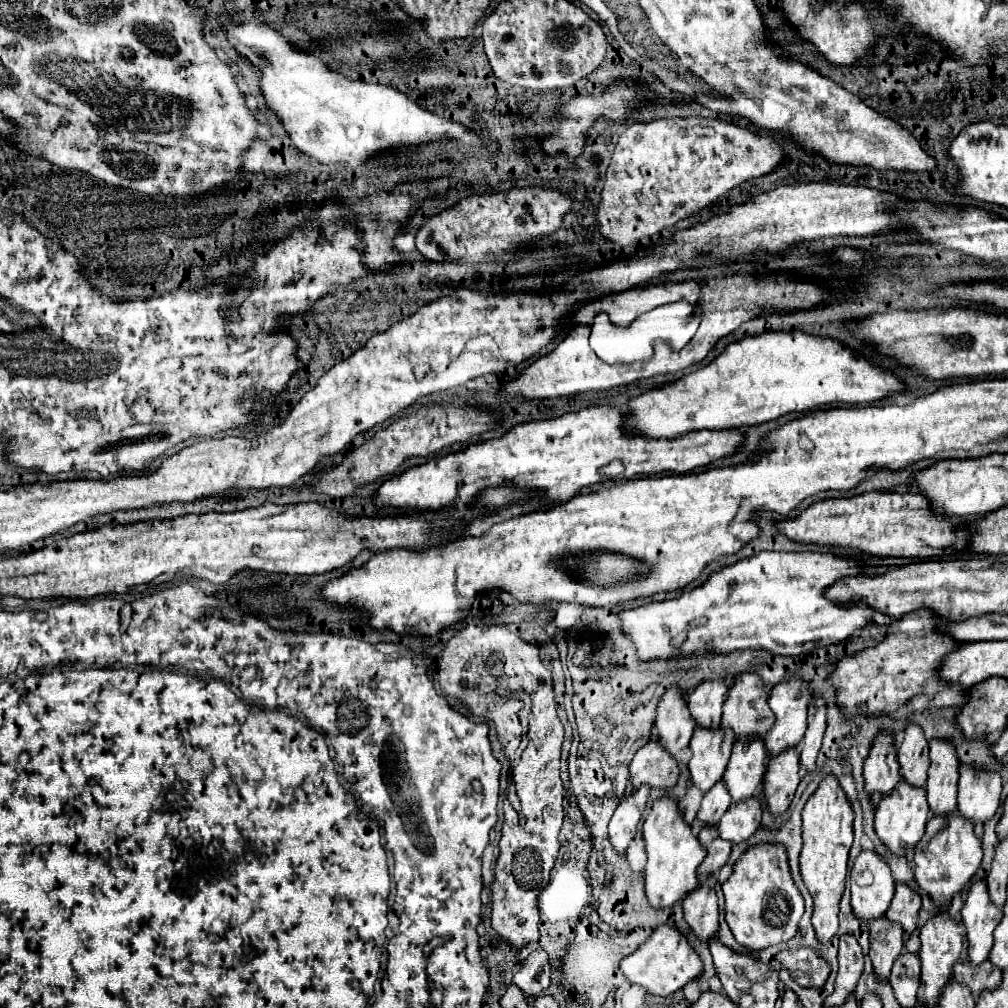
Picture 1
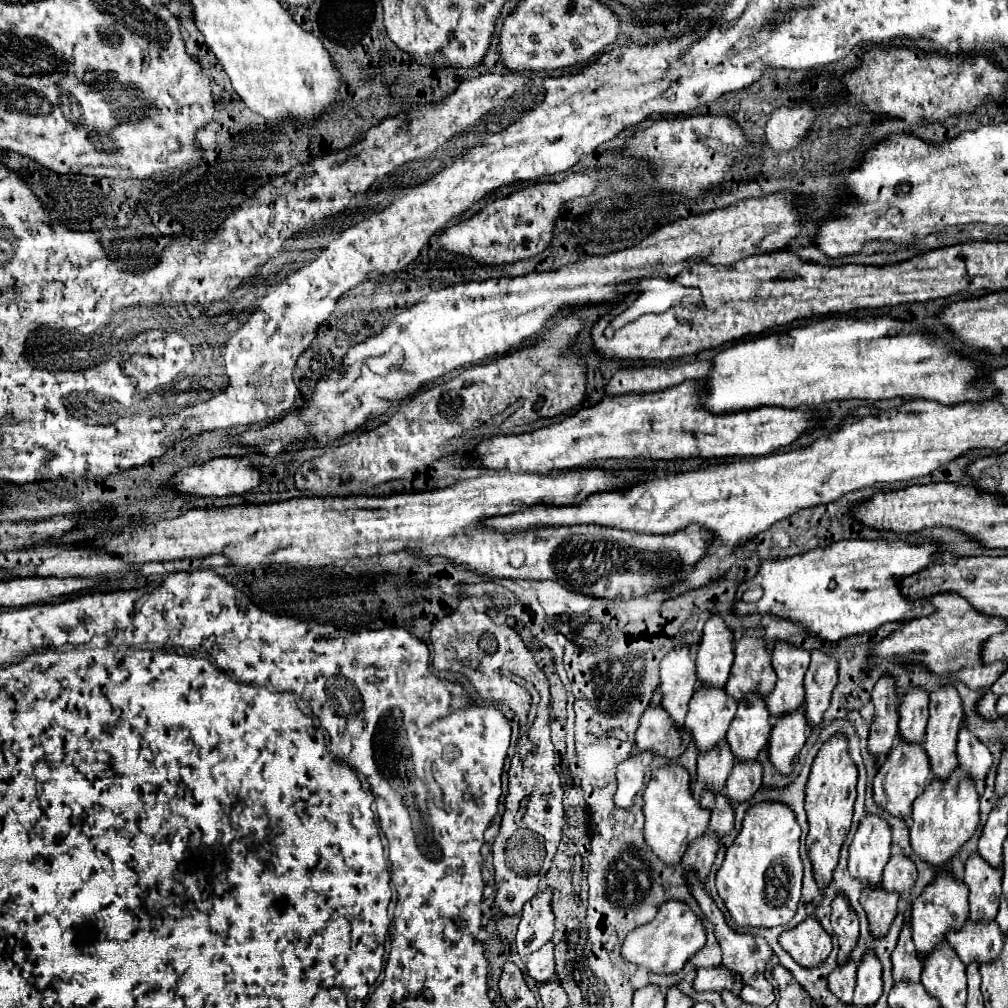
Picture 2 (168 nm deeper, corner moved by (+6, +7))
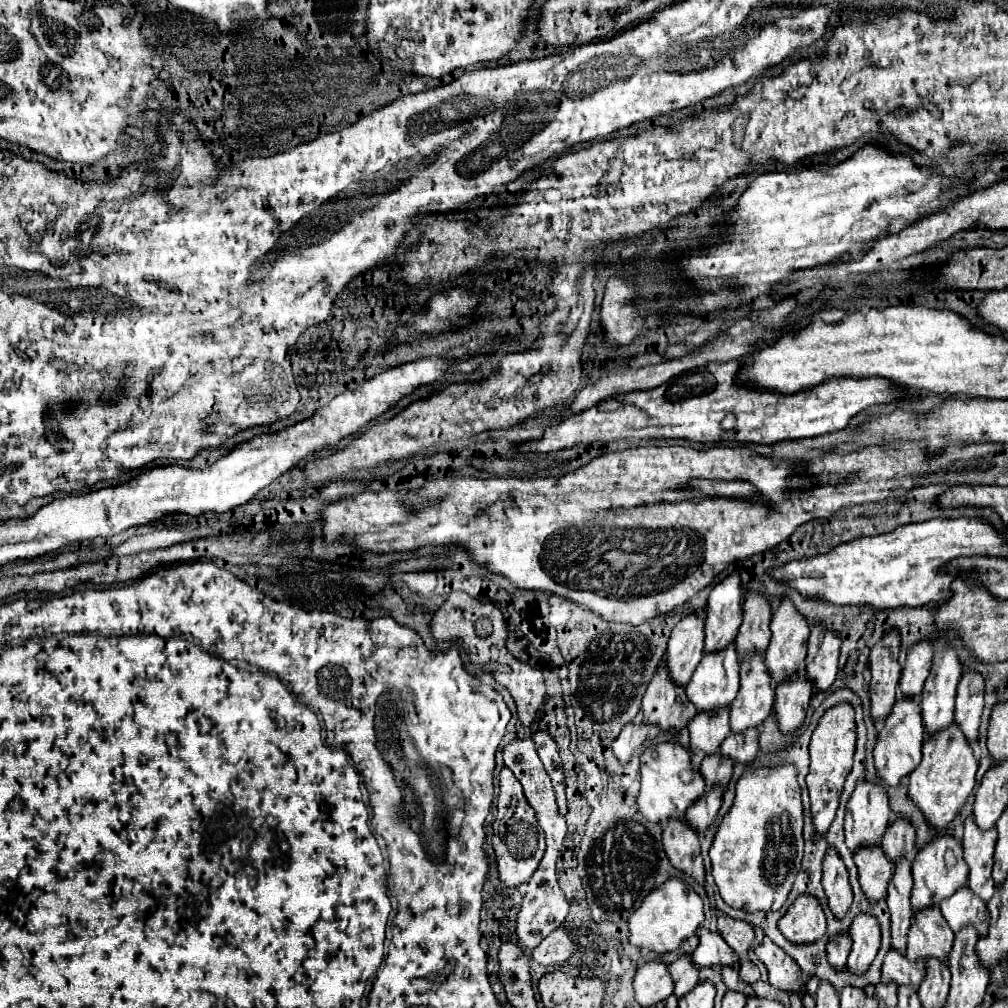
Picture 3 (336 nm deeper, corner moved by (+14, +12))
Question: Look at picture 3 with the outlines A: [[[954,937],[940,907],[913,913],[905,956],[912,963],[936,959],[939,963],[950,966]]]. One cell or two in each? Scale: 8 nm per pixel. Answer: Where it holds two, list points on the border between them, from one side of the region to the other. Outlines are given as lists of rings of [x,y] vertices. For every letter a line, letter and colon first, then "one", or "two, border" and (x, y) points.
A: one

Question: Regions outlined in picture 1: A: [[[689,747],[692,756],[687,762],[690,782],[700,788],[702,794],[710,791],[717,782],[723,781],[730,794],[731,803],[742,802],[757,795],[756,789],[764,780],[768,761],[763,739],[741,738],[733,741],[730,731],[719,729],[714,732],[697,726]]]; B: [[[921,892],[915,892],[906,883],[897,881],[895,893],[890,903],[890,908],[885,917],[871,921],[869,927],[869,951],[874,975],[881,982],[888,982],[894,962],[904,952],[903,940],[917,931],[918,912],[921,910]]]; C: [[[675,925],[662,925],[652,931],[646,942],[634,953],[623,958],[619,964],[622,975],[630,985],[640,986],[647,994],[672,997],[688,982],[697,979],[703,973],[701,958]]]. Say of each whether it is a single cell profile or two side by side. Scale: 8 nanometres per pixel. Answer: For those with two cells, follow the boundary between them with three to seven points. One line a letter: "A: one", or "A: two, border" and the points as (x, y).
A: two, border (735, 741), (732, 744), (725, 772), (722, 776), (723, 780)
B: two, border (884, 919), (896, 922), (901, 927), (904, 937)
C: one

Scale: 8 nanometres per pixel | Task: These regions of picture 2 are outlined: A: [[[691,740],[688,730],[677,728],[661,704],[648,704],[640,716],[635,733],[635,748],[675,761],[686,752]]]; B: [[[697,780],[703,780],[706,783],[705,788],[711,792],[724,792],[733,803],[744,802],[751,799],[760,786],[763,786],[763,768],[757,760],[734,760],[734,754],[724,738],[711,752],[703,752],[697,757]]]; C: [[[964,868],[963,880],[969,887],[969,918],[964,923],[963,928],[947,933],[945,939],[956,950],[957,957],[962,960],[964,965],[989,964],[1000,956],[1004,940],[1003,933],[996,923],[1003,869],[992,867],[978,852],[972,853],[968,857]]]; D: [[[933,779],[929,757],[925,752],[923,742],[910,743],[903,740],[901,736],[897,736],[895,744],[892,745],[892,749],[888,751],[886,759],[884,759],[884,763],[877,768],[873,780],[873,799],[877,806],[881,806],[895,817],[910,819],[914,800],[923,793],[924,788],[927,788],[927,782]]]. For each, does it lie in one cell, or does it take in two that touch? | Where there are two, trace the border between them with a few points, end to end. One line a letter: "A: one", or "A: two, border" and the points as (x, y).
A: one
B: two, border (734, 760), (725, 780), (723, 791)
C: two, border (968, 918), (972, 920), (995, 920)
D: one

